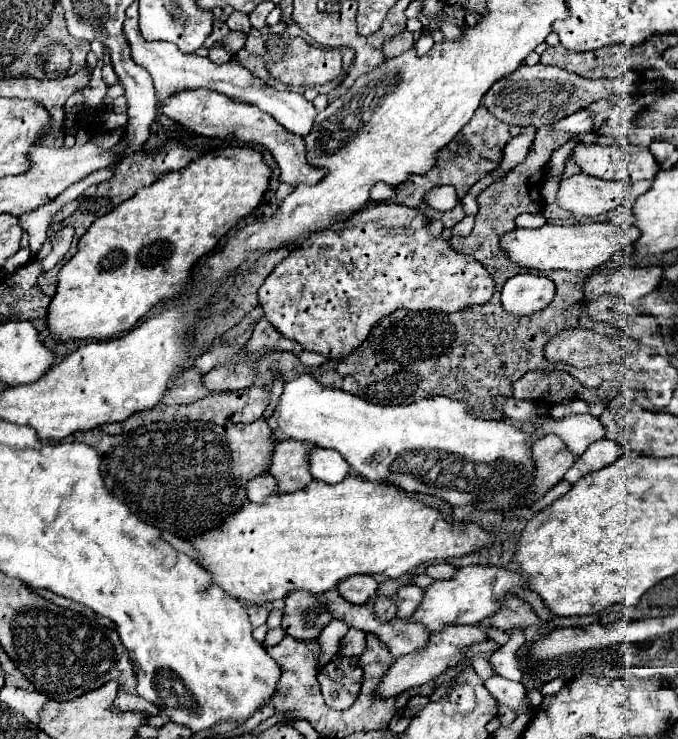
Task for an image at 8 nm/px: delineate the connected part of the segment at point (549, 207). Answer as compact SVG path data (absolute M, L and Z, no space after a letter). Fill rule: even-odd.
M546 204L546 206L542 208L542 214L544 214L548 220L566 220L566 218L572 216L572 214L566 212L564 208L560 208L558 204Z

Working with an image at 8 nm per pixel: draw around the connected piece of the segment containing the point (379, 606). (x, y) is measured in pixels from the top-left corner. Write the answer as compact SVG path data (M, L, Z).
M378 596L374 600L374 614L376 614L376 618L382 624L384 622L390 622L396 616L396 612L394 612L394 600L392 598L386 598L386 596Z

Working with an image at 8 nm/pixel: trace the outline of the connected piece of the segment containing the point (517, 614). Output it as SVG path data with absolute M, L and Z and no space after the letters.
M506 596L504 604L494 612L494 616L488 616L490 626L500 630L508 630L514 626L530 628L536 620L538 616L532 612L532 608L526 602L518 600L516 596Z

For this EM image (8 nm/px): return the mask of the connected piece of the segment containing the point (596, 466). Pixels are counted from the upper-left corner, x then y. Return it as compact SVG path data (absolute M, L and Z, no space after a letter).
M598 440L586 448L586 452L576 460L576 464L566 472L566 480L570 484L578 482L582 476L596 472L608 464L612 464L622 454L620 444L614 444L614 440Z

